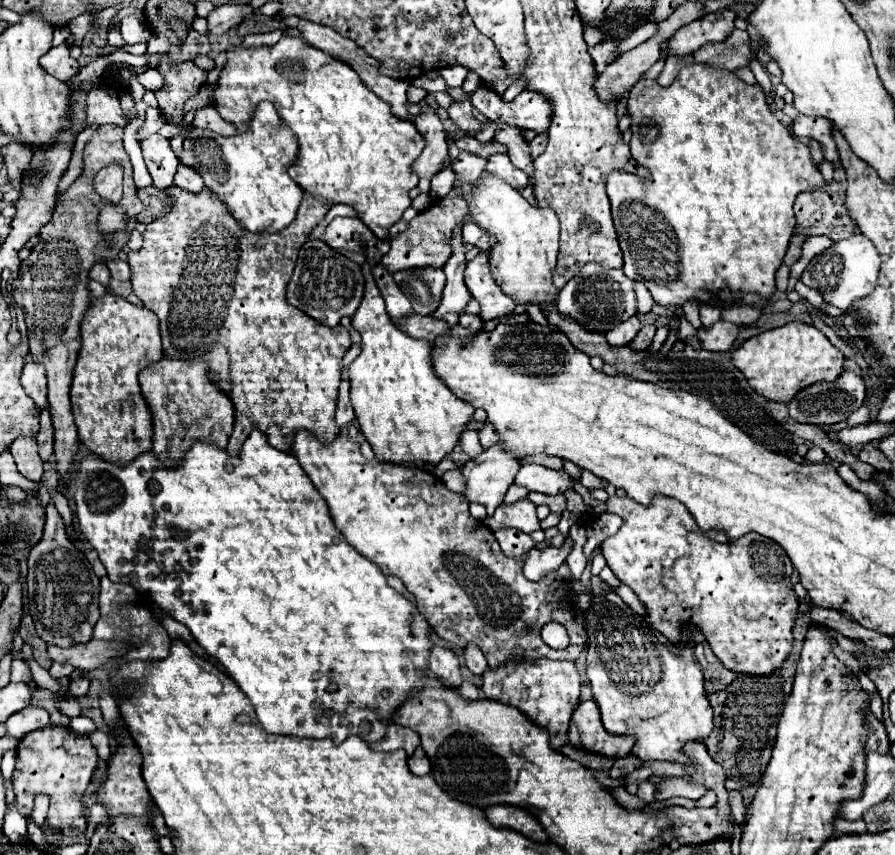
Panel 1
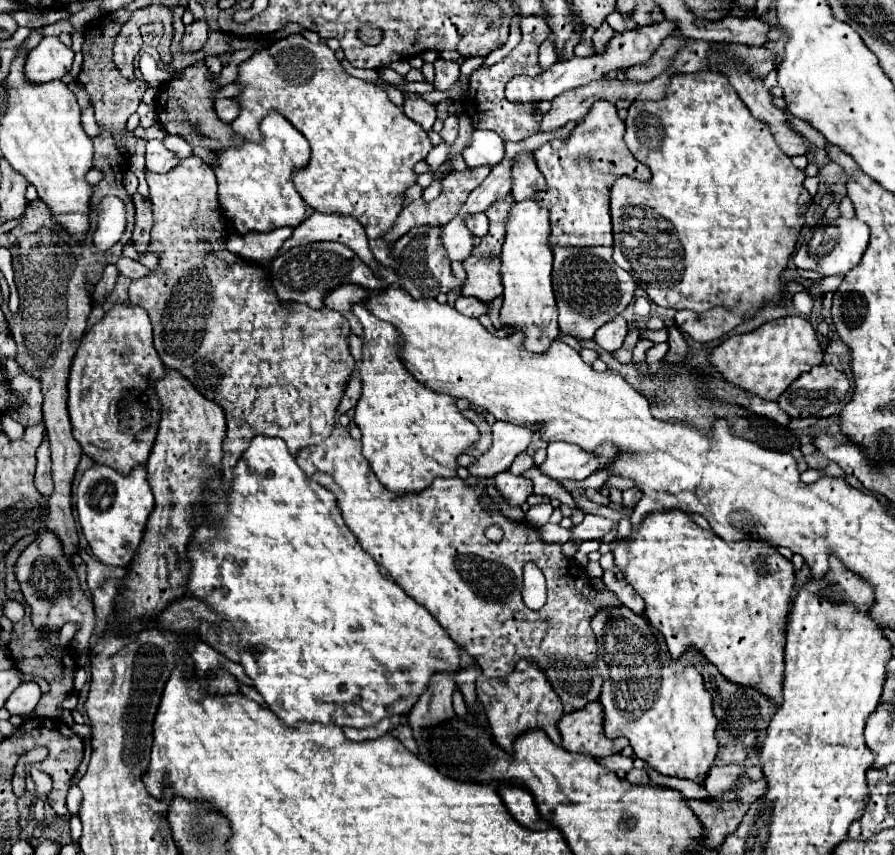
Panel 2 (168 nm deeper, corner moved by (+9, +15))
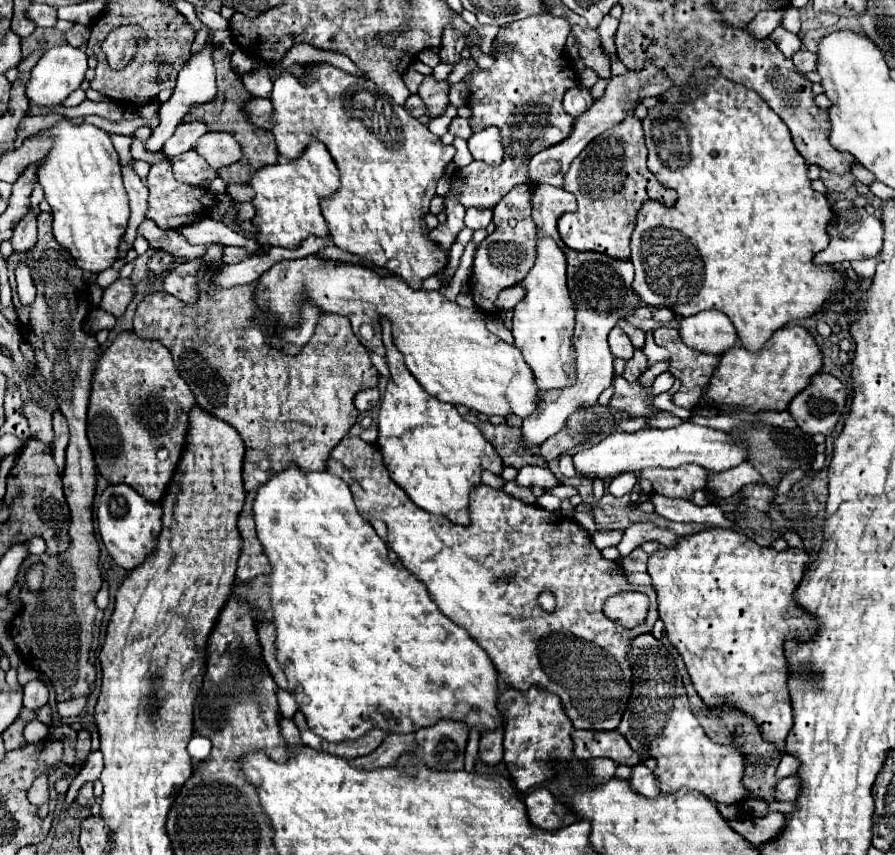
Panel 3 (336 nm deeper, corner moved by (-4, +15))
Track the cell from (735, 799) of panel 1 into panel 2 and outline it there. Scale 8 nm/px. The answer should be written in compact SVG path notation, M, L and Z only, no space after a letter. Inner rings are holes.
M740 777L736 789L732 791L736 793L736 803L752 803L756 797L764 795L764 779L752 781L750 777Z

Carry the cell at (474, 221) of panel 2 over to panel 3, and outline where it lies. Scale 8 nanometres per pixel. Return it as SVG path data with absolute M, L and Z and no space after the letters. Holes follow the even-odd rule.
M467 209L467 215L465 215L465 225L469 227L469 229L483 229L483 227L487 227L489 223L491 223L491 219L493 219L493 213L491 213L491 209Z

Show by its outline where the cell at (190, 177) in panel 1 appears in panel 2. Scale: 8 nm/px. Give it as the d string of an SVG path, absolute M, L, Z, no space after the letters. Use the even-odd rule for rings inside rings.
M166 135L164 145L166 145L166 149L170 149L170 151L180 159L180 161L182 161L182 159L188 159L188 157L192 155L192 147L190 147L182 137Z

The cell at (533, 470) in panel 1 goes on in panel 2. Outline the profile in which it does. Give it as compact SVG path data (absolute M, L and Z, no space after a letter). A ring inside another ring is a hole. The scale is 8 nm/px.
M550 443L548 457L538 465L540 473L550 479L586 479L604 465L604 457L614 453L612 445L602 445L600 453L588 453L572 443Z

